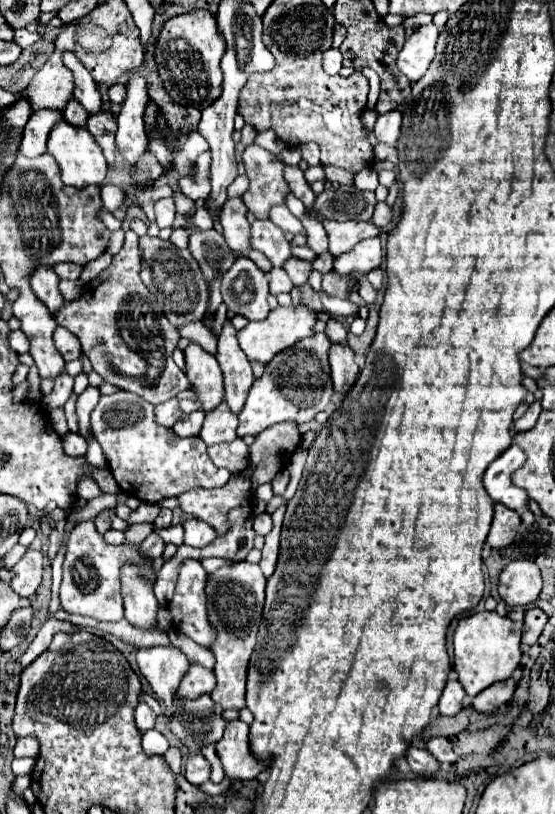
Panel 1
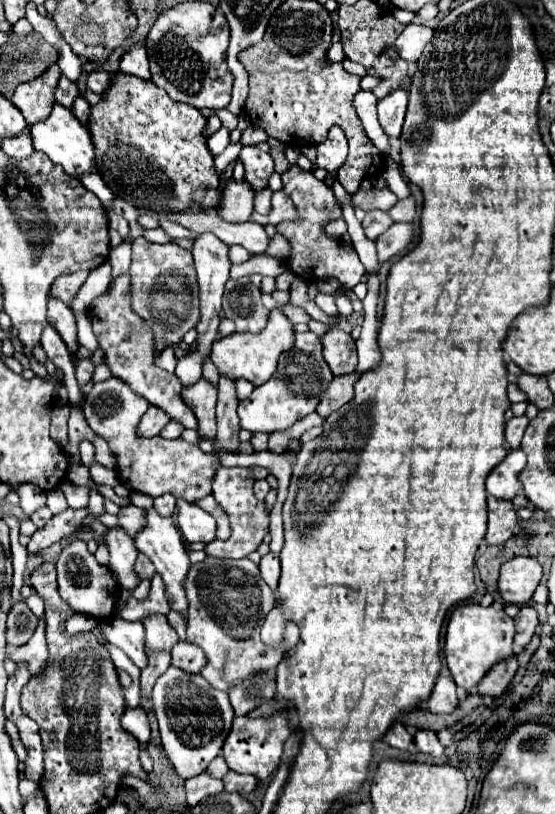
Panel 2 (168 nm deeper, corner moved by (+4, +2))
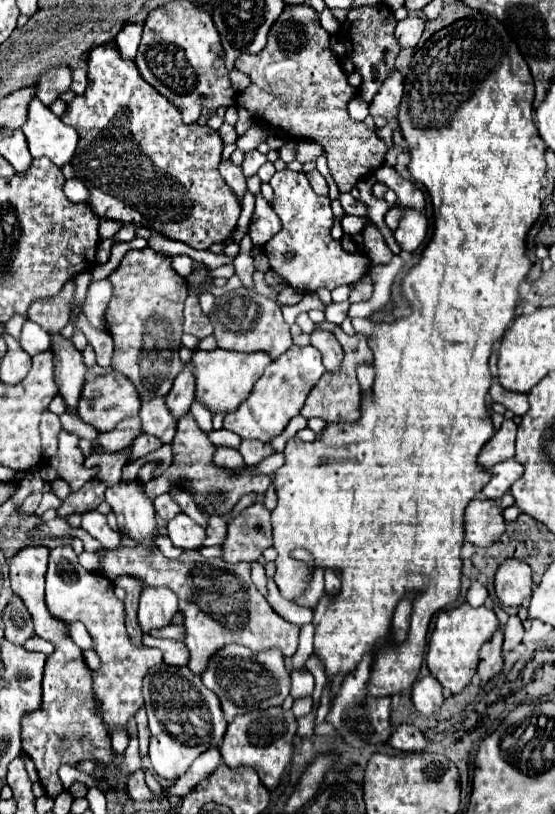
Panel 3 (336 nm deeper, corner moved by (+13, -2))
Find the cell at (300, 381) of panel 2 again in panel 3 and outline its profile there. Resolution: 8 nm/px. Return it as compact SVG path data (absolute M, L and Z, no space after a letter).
M293 345L289 353L283 353L277 361L273 361L263 377L255 383L251 395L247 401L235 411L225 417L223 427L237 433L241 439L259 439L259 441L271 441L273 437L281 435L287 423L299 415L309 391L319 381L321 373L325 373L325 367L321 363L321 353L317 353L315 347L297 347Z

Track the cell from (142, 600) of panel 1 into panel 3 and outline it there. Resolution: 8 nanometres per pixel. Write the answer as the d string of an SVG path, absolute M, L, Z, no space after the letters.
M97 509L95 511L85 511L81 513L81 527L97 541L105 545L105 549L115 549L121 543L121 535L115 533L107 525L107 517L101 515Z

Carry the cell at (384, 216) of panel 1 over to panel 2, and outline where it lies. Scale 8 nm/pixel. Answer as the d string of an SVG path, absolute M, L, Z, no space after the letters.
M406 197L406 199L400 199L400 201L398 201L392 209L388 209L386 213L390 213L390 217L392 217L394 223L400 223L400 221L408 223L408 221L412 221L414 215L416 215L416 203L414 203L412 197Z

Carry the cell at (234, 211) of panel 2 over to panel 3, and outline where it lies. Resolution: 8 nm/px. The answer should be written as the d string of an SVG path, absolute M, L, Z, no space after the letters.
M227 159L227 161L221 161L221 163L219 163L219 173L221 173L221 177L227 181L227 185L235 191L235 195L237 195L239 199L243 199L243 195L245 195L245 191L247 191L247 185L245 185L245 175L243 175L241 167L235 165L235 163L231 163L231 161Z

